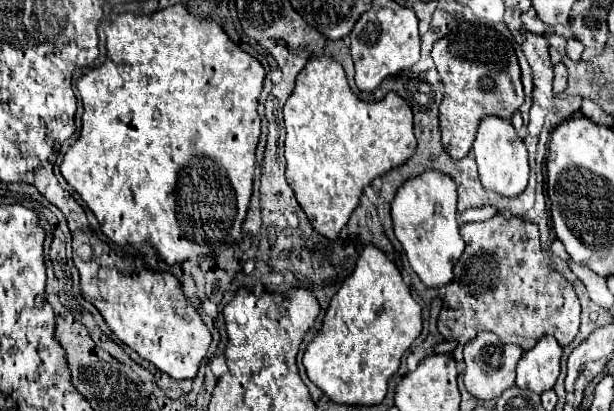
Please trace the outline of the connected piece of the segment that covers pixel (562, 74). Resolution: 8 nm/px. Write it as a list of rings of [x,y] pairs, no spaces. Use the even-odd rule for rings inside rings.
[[[563,63],[555,65],[555,81],[553,81],[553,93],[561,95],[567,89],[567,67]]]

